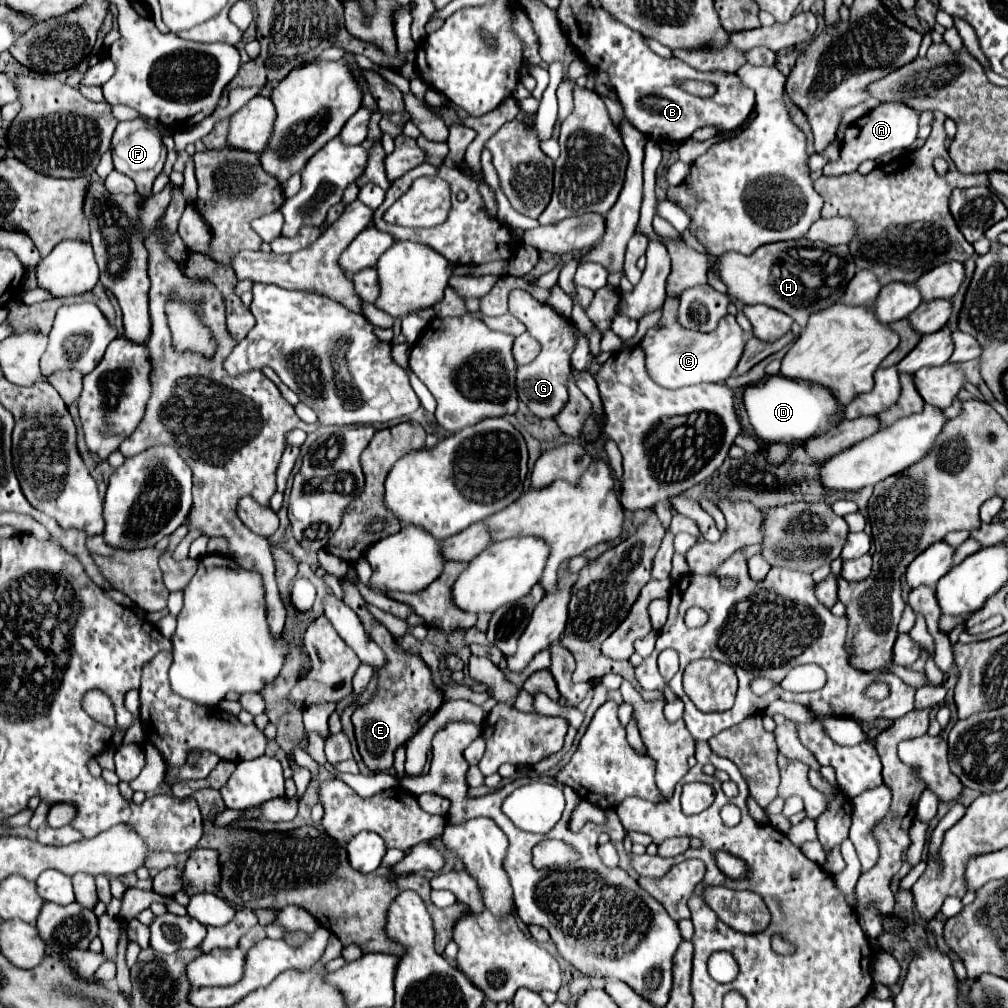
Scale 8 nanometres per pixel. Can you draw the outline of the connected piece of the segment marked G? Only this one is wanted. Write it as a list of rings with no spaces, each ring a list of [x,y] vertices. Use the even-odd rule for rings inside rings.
[[[524,290],[510,292],[510,314],[516,316],[528,330],[532,338],[536,338],[542,346],[540,356],[530,362],[528,366],[518,366],[516,384],[518,384],[518,398],[528,404],[528,408],[538,418],[554,418],[566,404],[566,380],[570,372],[570,354],[574,350],[574,336],[572,336],[572,322],[566,322],[560,314],[556,314],[550,306],[540,304]]]

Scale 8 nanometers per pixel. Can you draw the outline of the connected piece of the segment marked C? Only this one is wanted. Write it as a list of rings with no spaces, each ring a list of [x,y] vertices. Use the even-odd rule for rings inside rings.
[[[668,300],[664,304],[664,314],[658,326],[646,332],[640,346],[646,354],[646,368],[656,384],[662,388],[682,388],[700,382],[724,382],[736,368],[744,352],[744,332],[734,316],[724,316],[718,328],[710,334],[686,330],[676,322],[678,300]]]

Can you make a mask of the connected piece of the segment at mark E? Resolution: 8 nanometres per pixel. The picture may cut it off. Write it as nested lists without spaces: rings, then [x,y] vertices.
[[[342,582],[342,588],[344,588],[344,602],[358,614],[366,634],[382,648],[386,656],[386,664],[374,668],[378,674],[376,692],[372,694],[368,704],[356,708],[356,712],[352,714],[352,724],[354,724],[356,742],[364,764],[374,772],[388,770],[394,764],[394,750],[404,742],[408,742],[436,714],[436,710],[444,702],[444,694],[432,682],[432,672],[422,662],[422,658],[406,650],[400,650],[396,640],[390,636],[390,632],[370,616],[358,588],[344,582]]]

